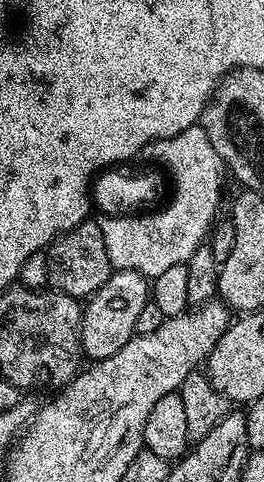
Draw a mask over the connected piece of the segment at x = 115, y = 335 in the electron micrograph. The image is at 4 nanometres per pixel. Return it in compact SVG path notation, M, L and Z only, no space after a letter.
M114 270L113 276L94 295L90 295L81 313L81 350L89 361L100 361L119 353L134 336L135 321L143 305L151 302L151 283L137 271Z

